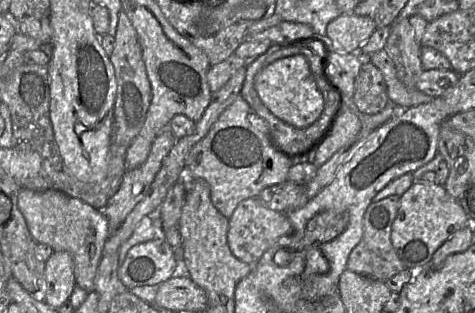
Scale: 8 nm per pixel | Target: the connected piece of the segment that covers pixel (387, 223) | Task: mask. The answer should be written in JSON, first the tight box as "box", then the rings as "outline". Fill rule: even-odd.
{"box":[347,195,406,281],"outline":[[[391,195],[379,201],[372,201],[363,216],[363,235],[350,252],[347,269],[372,279],[387,281],[406,270],[391,242],[393,222],[397,216],[400,196]]]}

